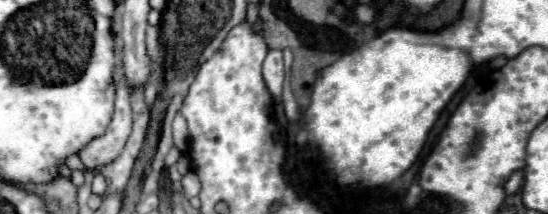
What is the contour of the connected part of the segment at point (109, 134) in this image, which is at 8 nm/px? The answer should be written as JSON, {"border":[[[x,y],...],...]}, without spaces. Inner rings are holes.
{"border":[[[122,60],[116,62],[116,100],[114,100],[114,116],[108,124],[106,132],[94,138],[80,152],[80,160],[86,168],[96,170],[104,164],[116,160],[122,152],[130,132],[132,132],[132,108],[130,108],[130,88],[126,88],[126,80],[122,80]]]}

